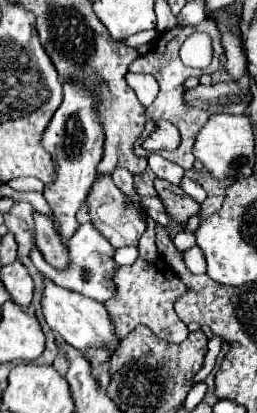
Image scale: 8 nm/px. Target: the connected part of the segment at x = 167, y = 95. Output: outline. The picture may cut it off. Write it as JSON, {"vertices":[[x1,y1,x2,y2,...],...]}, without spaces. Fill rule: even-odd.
{"vertices":[[205,19,199,27,175,27,175,29,169,29,169,31,165,31,165,33,161,33,161,37,153,43,153,49,151,49,149,53,141,55,139,59,135,59,135,61,129,65,129,71,133,71,133,73,151,73,151,75,157,79,157,83,161,85,161,91,159,91,157,99,146,108,145,114,148,121,139,139,137,139,135,145,133,145,133,151,135,151,137,157,149,157,149,155,151,155,151,153,147,153,145,149,141,149,141,143,143,143,146,137,151,133,155,121,167,119,167,121,173,121,173,123,179,127,181,144,174,151,161,151,161,155,165,159,169,159,169,161,181,165,183,169,191,169,193,163,195,163,195,157,193,157,193,153,191,153,191,143,195,141,199,129,205,125,205,121,207,121,209,117,207,117,207,113,191,111,191,109,187,109,187,105,183,105,183,91,185,91,183,83,185,83,187,77,199,77,199,75,207,73,207,69,185,67,185,65,181,63,181,59,179,59,179,47,181,47,183,41,185,41,191,33,195,33,195,31,203,31,203,33,207,33,207,35,213,39,213,61,211,61,211,73,213,73,213,71,219,67,219,59,223,57,223,49,221,49,221,43,219,43,219,31,215,29,215,21,213,21,213,19]]}

